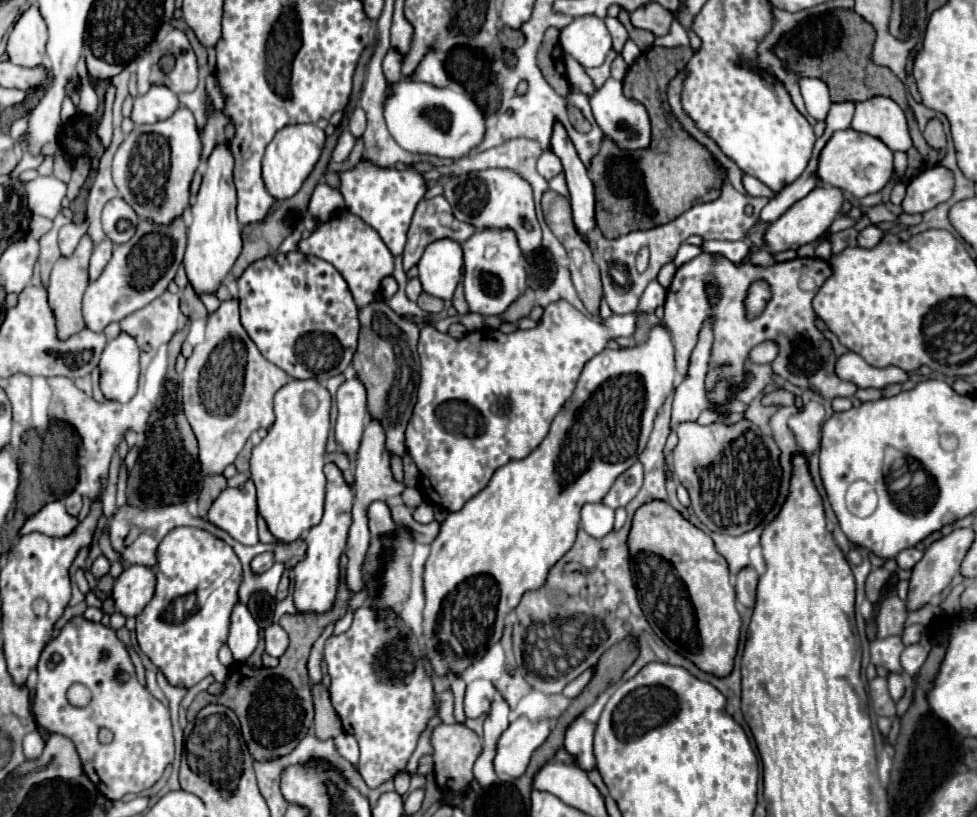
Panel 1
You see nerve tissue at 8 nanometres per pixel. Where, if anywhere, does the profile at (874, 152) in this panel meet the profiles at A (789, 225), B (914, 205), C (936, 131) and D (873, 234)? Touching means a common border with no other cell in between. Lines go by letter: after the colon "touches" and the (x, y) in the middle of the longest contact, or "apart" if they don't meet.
A: touches (836, 186)
B: apart
C: apart
D: apart

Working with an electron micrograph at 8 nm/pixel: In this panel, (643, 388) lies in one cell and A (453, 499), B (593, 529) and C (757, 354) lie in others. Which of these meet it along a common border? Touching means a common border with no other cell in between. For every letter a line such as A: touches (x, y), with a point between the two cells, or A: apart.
A: touches (539, 443)
B: touches (581, 509)
C: apart

